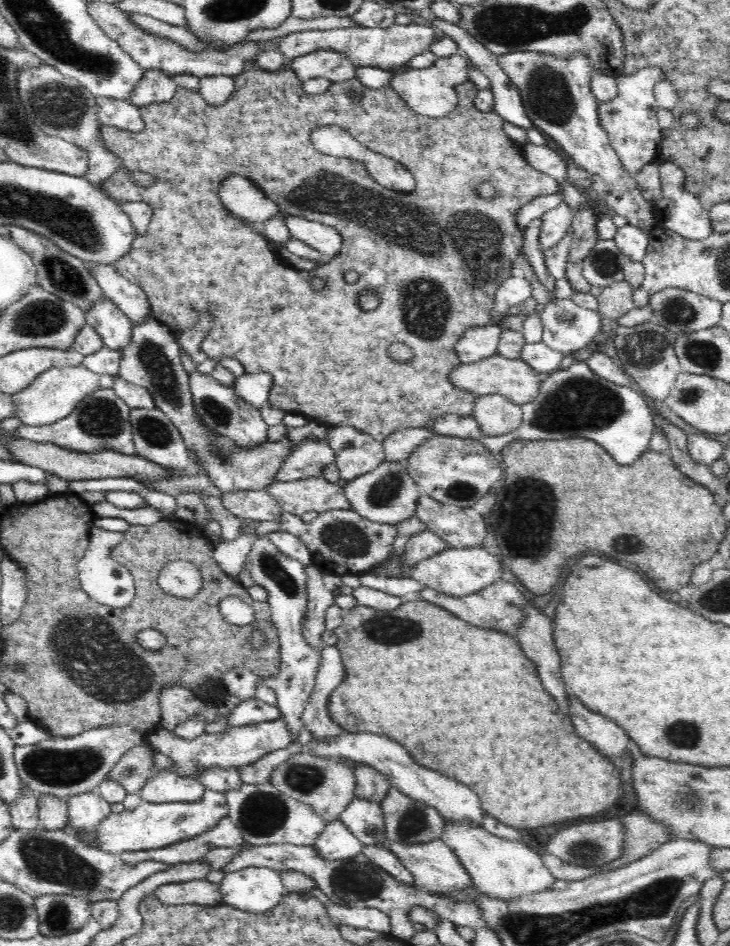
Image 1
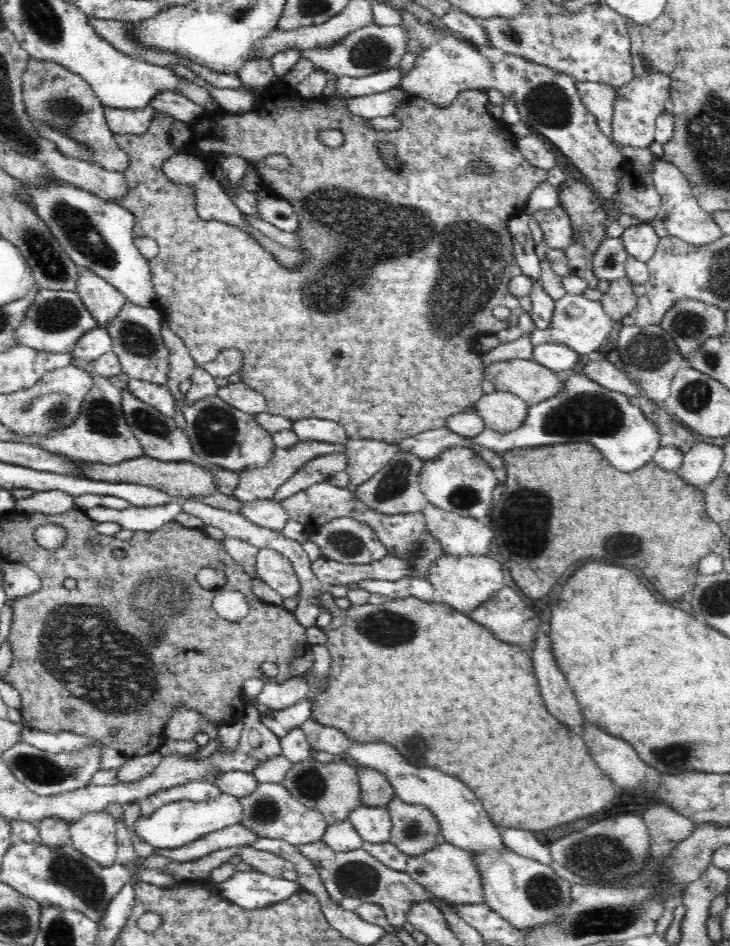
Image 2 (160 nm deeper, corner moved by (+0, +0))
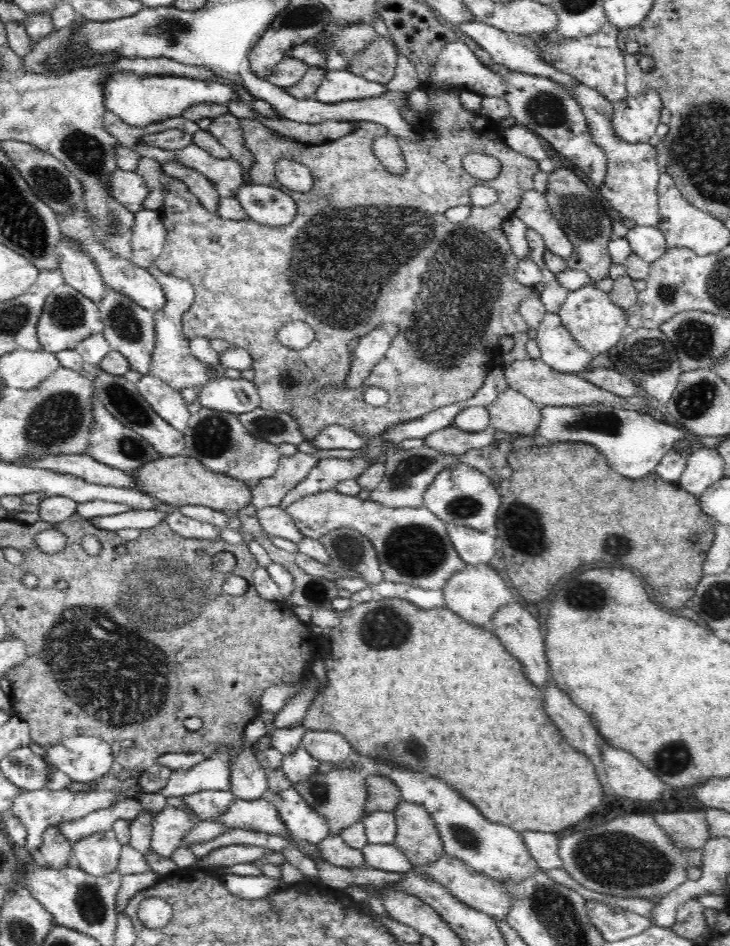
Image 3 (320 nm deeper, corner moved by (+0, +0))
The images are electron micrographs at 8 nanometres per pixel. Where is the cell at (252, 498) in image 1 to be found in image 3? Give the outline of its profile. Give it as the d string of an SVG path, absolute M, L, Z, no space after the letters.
M266 506L262 510L257 510L256 516L269 536L280 536L297 545L305 538L292 517L279 506Z

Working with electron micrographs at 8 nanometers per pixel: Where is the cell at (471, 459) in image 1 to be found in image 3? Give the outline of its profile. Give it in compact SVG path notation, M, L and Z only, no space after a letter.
M458 460L454 466L448 466L436 474L424 492L423 501L425 507L445 523L460 524L480 532L492 532L490 528L496 526L501 504L501 494L498 492L501 492L499 487L487 475Z

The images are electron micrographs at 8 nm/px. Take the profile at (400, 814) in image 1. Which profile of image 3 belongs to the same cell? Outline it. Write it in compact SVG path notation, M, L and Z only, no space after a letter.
M403 800L393 814L397 823L394 842L413 866L428 866L445 854L436 823L424 806Z

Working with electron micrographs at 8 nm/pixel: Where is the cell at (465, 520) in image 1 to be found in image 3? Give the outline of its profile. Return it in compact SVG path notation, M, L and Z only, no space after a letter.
M446 523L446 531L456 552L467 565L489 565L496 554L492 532L480 532L460 524Z

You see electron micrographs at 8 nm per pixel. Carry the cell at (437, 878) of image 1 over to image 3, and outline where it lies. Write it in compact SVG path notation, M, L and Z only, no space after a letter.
M447 854L440 856L436 862L428 866L413 866L413 868L416 871L422 871L423 874L428 874L433 880L440 882L441 886L446 886L446 889L465 905L485 912L498 920L506 921L508 910L512 908L512 895L508 893L507 887L498 880L472 870L459 858L452 858Z

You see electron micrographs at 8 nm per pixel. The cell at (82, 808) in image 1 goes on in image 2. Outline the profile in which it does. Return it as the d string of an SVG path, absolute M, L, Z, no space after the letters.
M106 810L86 814L69 826L71 845L100 866L117 862L116 824Z

